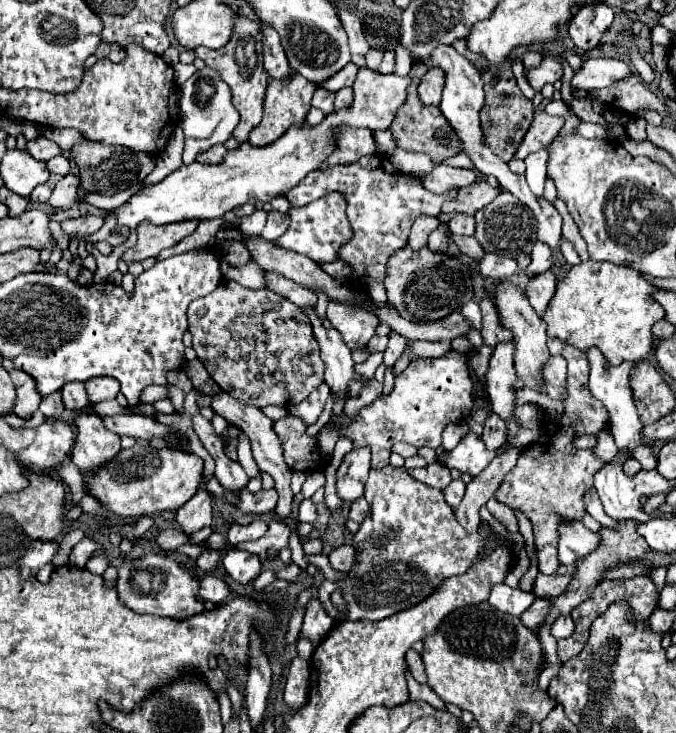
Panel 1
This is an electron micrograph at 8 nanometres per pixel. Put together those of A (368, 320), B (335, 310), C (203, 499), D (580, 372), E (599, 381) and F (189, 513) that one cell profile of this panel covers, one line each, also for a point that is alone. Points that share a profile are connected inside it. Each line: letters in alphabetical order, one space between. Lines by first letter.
A B
C F
D
E

